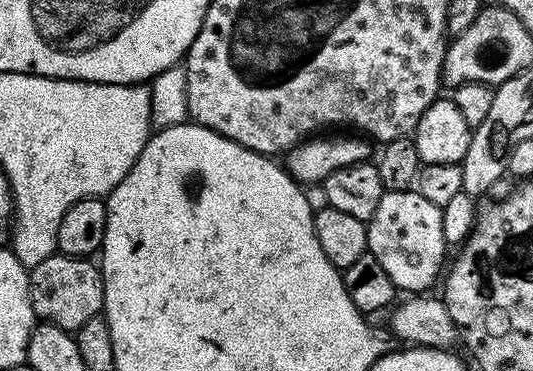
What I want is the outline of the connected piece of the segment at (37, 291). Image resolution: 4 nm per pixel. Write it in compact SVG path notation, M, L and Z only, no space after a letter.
M56 253L41 261L41 265L30 268L32 309L36 320L74 333L85 321L102 312L103 272L91 262L87 257Z

